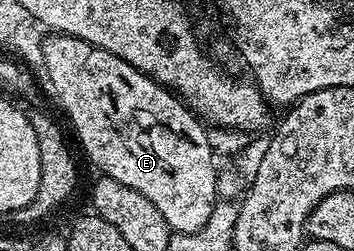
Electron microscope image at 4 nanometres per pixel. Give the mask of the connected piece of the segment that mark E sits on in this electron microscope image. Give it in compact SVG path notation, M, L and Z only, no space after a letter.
M52 33L43 38L41 60L48 81L89 161L105 178L121 181L142 194L166 218L177 234L197 232L206 225L218 202L218 179L208 130L175 92L134 69L116 54L85 39Z

